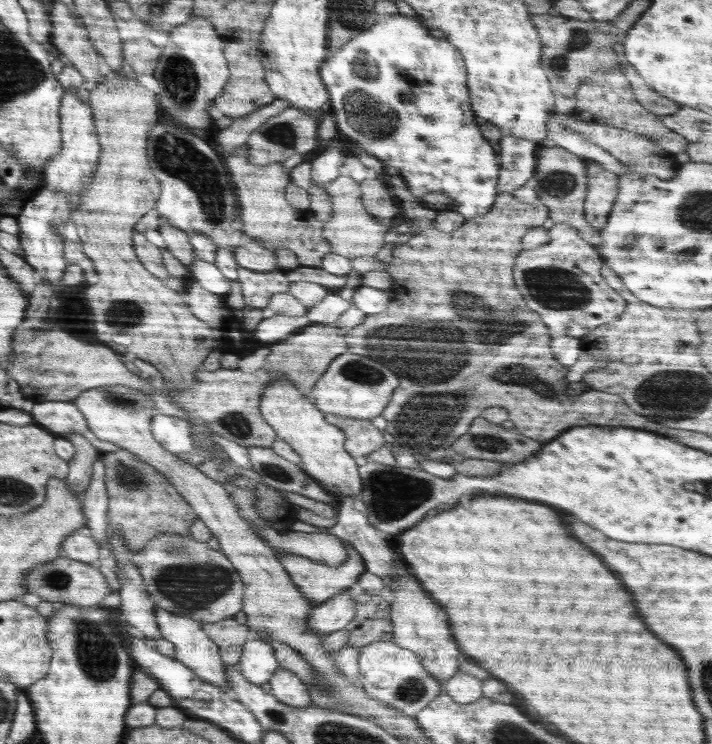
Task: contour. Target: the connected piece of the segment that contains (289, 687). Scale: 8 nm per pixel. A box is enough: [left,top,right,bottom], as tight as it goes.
[269,669,311,709]

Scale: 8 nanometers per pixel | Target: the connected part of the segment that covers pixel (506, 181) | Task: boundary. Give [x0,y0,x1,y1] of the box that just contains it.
[496,136,539,192]

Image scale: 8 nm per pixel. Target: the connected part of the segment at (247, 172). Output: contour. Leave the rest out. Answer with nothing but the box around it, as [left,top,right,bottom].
[223,151,330,266]

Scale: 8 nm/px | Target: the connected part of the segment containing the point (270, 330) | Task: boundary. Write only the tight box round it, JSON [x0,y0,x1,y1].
[256,316,308,342]

